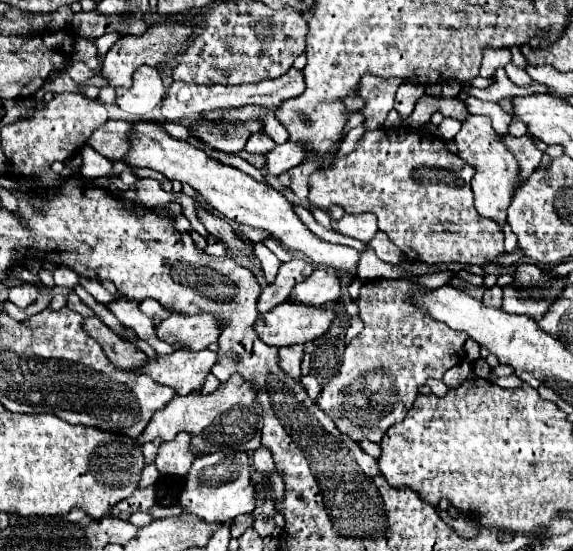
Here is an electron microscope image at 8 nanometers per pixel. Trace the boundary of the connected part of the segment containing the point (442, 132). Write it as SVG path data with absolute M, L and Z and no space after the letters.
M446 117L446 119L438 125L438 137L444 139L444 141L454 139L454 135L456 135L458 131L459 121L456 119L450 119L450 117Z

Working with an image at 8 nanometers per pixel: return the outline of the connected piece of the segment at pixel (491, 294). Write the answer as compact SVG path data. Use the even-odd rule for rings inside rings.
M498 285L488 287L488 289L484 291L482 303L488 305L488 307L500 307L500 305L502 305L502 289L500 289Z

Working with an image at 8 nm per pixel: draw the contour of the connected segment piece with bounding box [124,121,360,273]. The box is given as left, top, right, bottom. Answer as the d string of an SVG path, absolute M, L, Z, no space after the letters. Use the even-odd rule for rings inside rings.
M144 121L134 123L132 133L130 133L130 141L132 141L132 147L130 147L128 155L124 157L124 161L128 165L150 167L150 169L162 173L164 177L168 177L170 181L188 183L204 199L208 199L208 203L220 215L224 215L224 217L228 217L232 221L246 223L246 225L252 225L252 227L268 231L270 237L276 239L284 249L300 251L316 265L332 267L332 269L344 271L344 273L356 273L358 271L360 253L356 249L352 249L348 245L336 245L336 243L324 241L318 235L314 235L300 221L300 217L294 213L292 203L280 191L272 189L268 183L256 181L256 179L252 179L246 173L242 173L242 171L238 171L238 169L234 169L230 165L224 165L224 163L208 157L204 151L192 147L190 143L170 137L162 127L158 127L154 123L144 123Z

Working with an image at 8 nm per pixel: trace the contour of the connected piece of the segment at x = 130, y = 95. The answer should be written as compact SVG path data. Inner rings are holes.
M140 65L134 71L134 85L128 91L116 91L116 103L132 119L142 119L160 105L166 95L160 71L150 65Z

